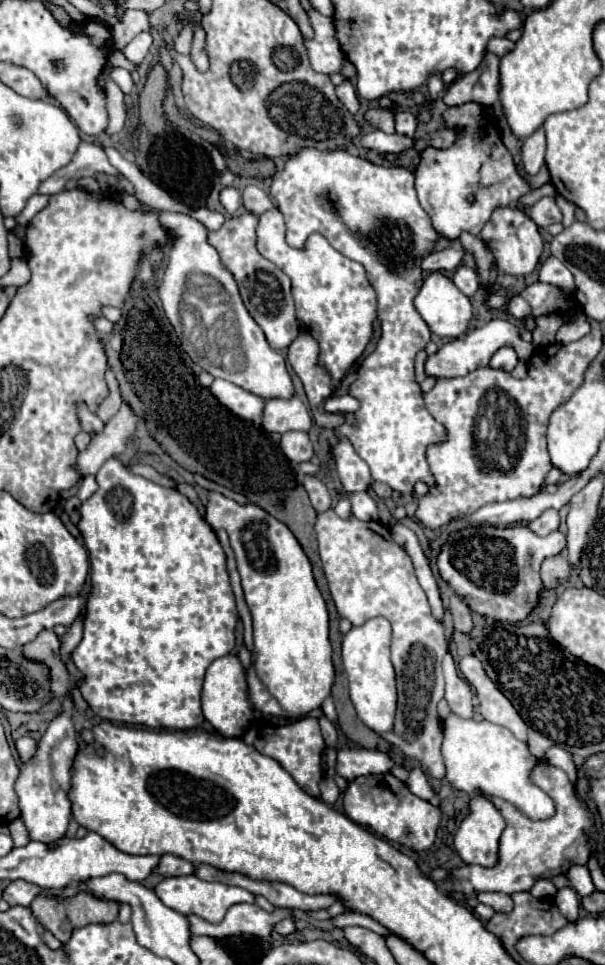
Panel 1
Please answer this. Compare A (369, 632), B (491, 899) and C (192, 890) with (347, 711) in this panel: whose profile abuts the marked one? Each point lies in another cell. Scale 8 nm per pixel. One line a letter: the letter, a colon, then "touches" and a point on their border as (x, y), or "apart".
A: touches (351, 699)
B: apart
C: apart

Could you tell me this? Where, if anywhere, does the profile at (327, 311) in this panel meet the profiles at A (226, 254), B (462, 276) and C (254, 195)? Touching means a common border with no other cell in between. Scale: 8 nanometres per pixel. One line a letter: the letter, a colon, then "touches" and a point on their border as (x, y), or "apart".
A: touches (280, 269)
B: apart
C: touches (267, 210)

